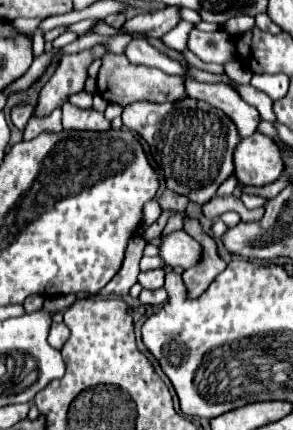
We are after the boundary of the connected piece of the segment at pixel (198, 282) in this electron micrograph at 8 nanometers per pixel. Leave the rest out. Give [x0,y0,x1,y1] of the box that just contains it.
[184,218,226,298]

